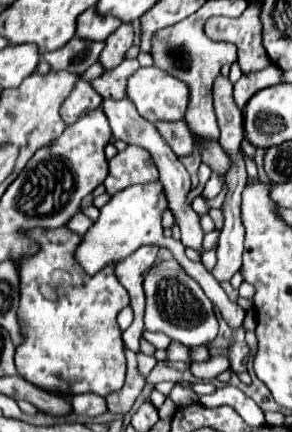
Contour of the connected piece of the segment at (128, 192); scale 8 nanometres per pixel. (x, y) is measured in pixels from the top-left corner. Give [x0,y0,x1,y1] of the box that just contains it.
[76,180,184,274]

